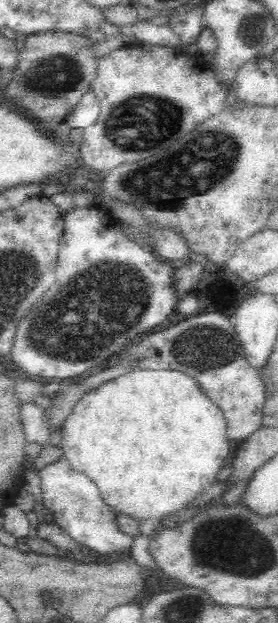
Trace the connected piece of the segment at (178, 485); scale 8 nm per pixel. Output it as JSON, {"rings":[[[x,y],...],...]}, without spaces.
{"rings":[[[135,368],[124,375],[120,375],[118,379],[112,379],[104,385],[100,384],[98,387],[91,389],[72,408],[59,433],[62,435],[60,444],[70,468],[76,472],[86,474],[97,486],[104,503],[110,506],[113,511],[126,513],[135,521],[152,521],[155,524],[158,522],[160,515],[166,515],[174,509],[180,509],[184,501],[192,499],[204,487],[208,487],[214,477],[217,479],[218,473],[216,471],[220,471],[230,462],[228,455],[230,455],[231,440],[227,436],[227,421],[222,410],[212,402],[208,394],[200,387],[200,383],[192,375],[174,369]]]}

